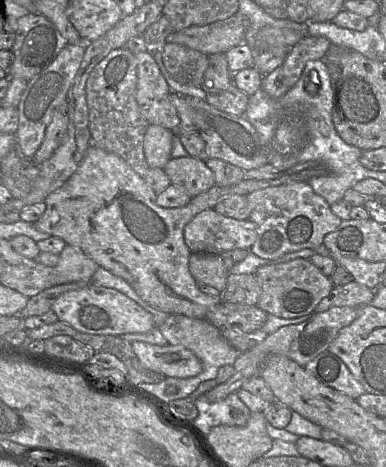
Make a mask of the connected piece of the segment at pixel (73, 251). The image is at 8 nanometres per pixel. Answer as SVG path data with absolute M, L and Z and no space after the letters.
M66 244L54 267L53 285L72 282L91 282L100 266L80 248Z

